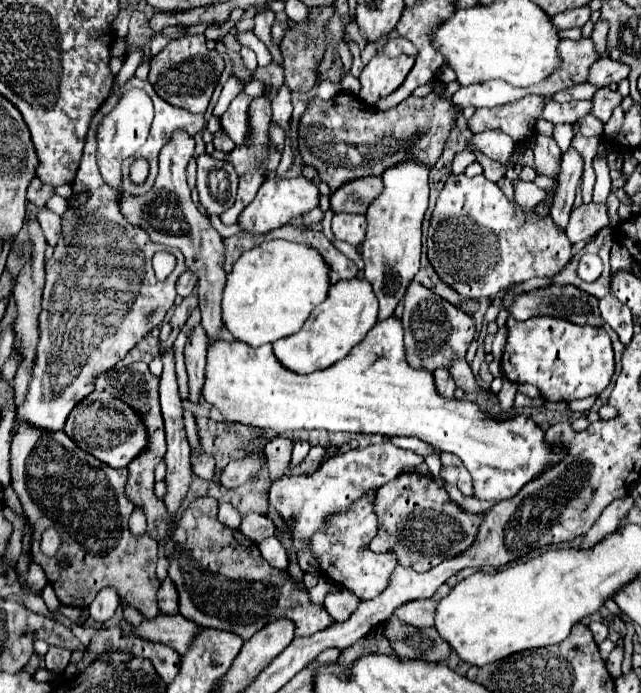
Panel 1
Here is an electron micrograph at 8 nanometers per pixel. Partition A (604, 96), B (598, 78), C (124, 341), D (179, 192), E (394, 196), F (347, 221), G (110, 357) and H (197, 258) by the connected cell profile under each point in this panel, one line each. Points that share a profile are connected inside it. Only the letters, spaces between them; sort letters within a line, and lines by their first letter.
A
B
C G
D H
E
F

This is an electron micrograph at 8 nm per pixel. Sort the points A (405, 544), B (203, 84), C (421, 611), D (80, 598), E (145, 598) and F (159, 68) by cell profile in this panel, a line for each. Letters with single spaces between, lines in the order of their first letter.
A
B F
C
D E

